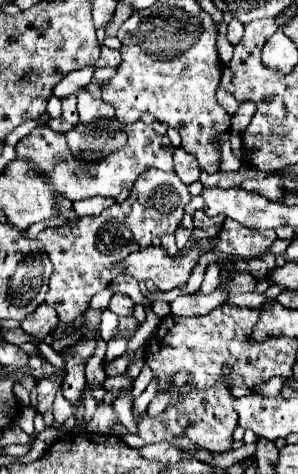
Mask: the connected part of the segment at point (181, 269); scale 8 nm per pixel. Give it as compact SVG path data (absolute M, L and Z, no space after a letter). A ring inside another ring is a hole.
M201 241L183 261L175 261L165 255L161 247L147 247L131 253L125 261L121 261L123 275L137 279L139 283L153 281L159 291L169 291L185 285L193 267L197 265L201 251L211 251L213 241Z

